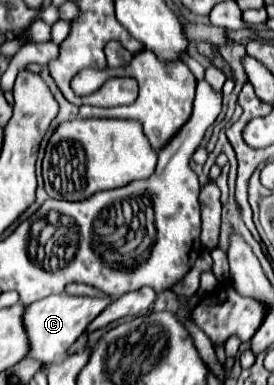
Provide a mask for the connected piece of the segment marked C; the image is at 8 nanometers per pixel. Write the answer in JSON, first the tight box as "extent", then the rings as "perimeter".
{"extent":[23,294,111,364],"perimeter":[[[55,294],[55,296],[47,296],[43,300],[37,300],[29,306],[25,306],[23,326],[25,326],[27,338],[29,338],[27,356],[33,360],[39,360],[41,364],[55,364],[55,362],[65,360],[71,344],[83,334],[83,330],[89,326],[89,322],[95,320],[105,310],[105,306],[109,302],[111,302],[111,298],[93,300],[93,298],[83,298],[83,296]]]}

